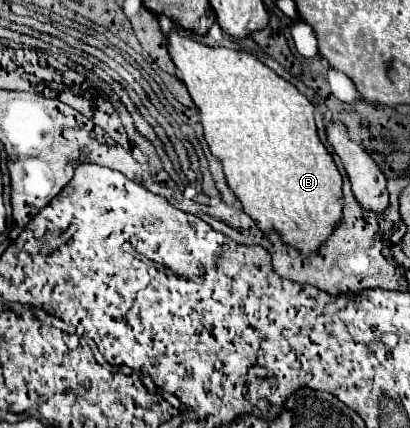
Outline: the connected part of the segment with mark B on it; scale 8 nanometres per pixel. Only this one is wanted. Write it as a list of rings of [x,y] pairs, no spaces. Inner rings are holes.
[[[175,24],[167,34],[167,50],[181,72],[181,80],[185,82],[195,106],[199,108],[211,154],[223,162],[227,182],[241,200],[243,210],[257,220],[261,230],[279,232],[287,244],[299,248],[301,252],[309,254],[317,250],[341,220],[341,174],[333,156],[317,136],[313,104],[257,56],[243,50],[201,44],[183,36]]]

